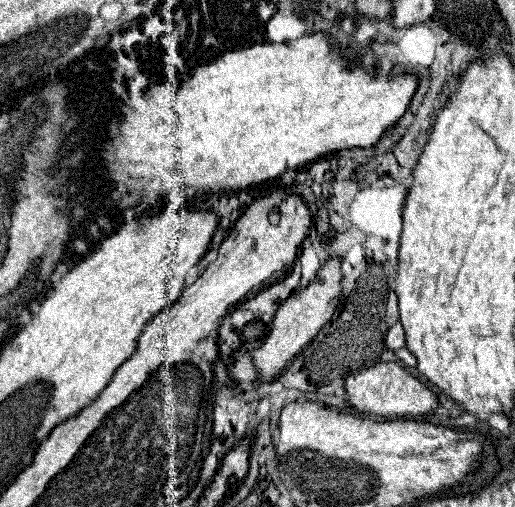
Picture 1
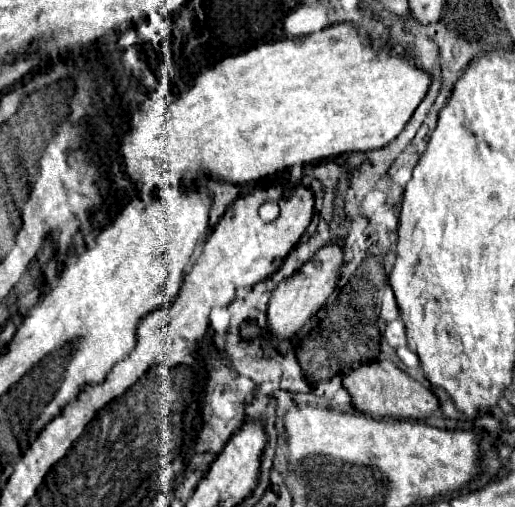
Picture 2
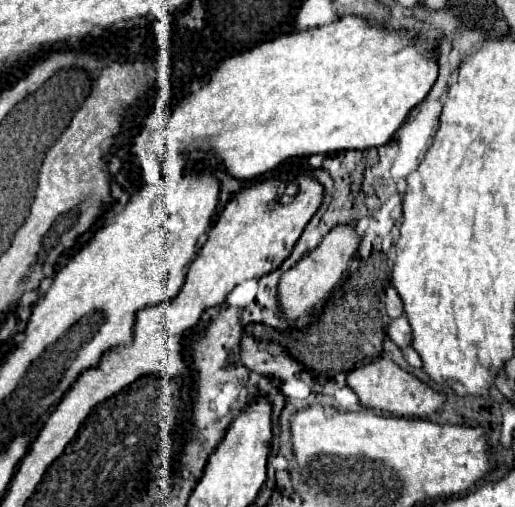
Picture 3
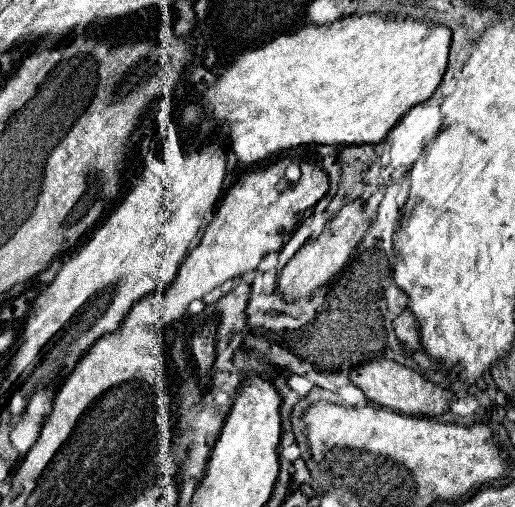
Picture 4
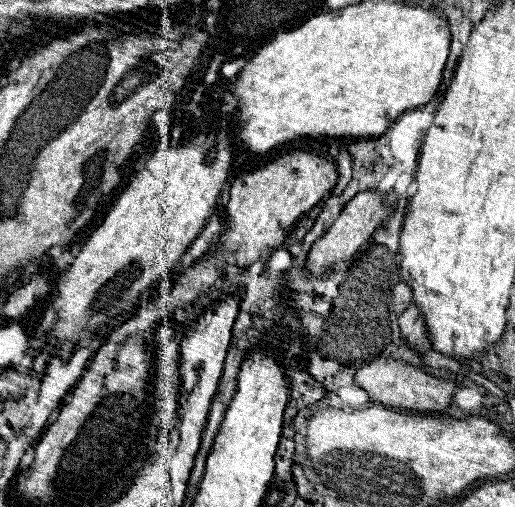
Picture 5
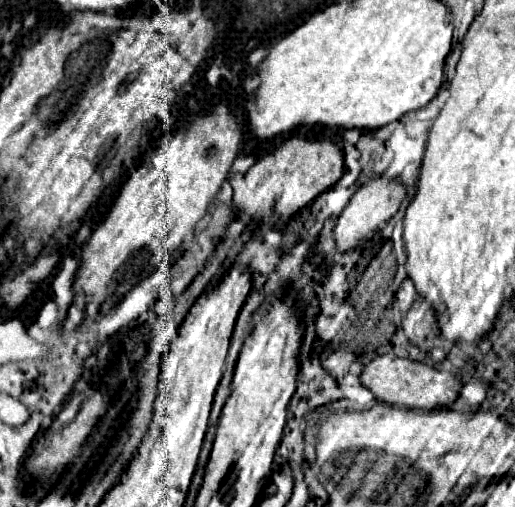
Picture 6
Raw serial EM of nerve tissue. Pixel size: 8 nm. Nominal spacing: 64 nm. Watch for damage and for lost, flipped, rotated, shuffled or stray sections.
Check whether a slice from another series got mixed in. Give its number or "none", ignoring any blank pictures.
none

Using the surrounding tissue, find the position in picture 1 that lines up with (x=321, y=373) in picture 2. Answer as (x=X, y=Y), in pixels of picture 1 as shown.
(x=328, y=372)

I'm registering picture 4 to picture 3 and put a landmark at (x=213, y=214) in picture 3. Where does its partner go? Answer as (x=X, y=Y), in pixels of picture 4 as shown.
(x=212, y=208)

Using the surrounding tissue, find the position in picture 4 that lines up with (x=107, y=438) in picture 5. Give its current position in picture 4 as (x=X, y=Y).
(x=105, y=435)

